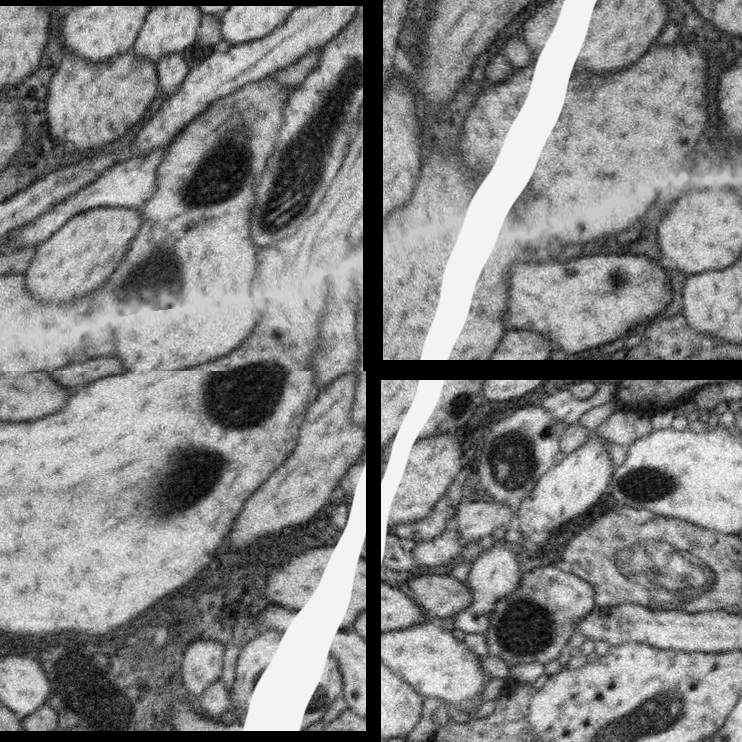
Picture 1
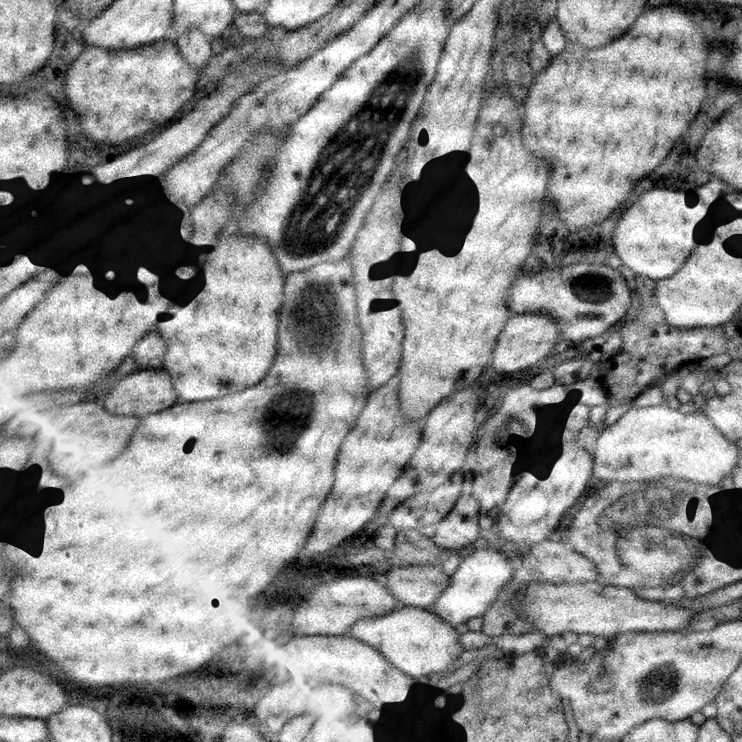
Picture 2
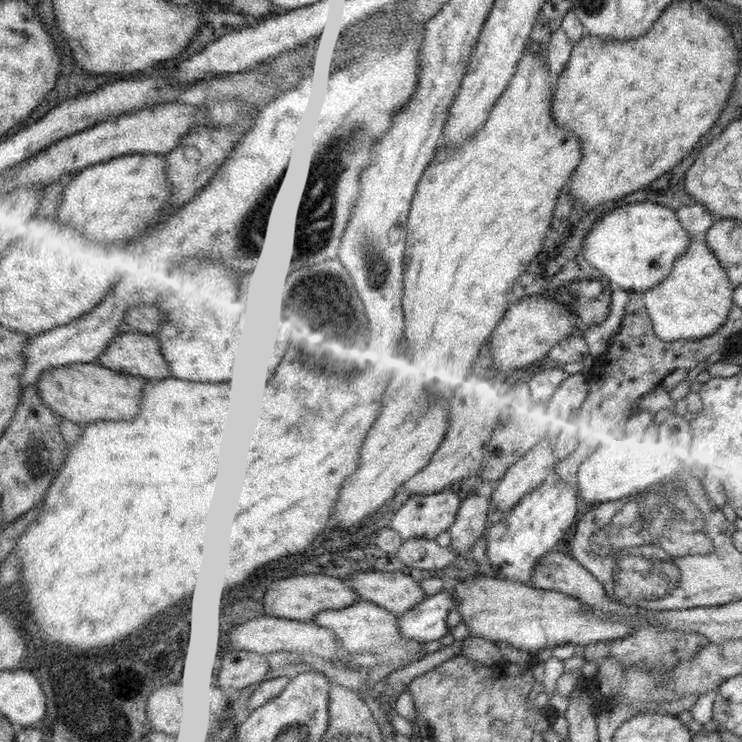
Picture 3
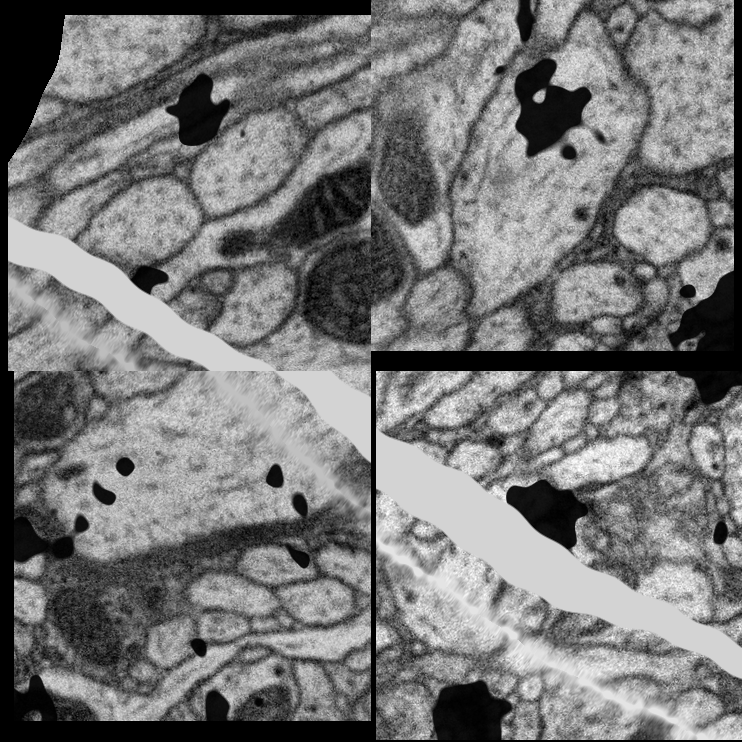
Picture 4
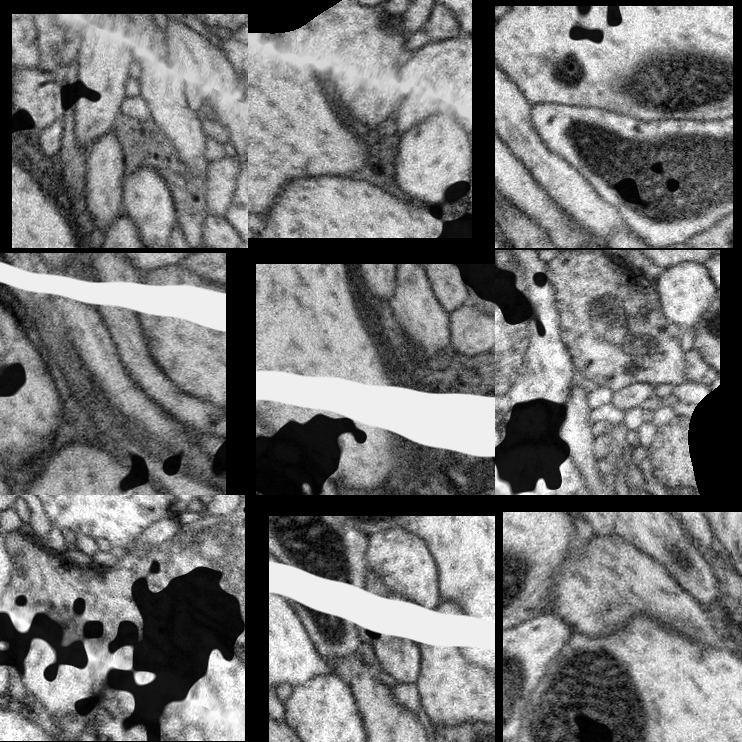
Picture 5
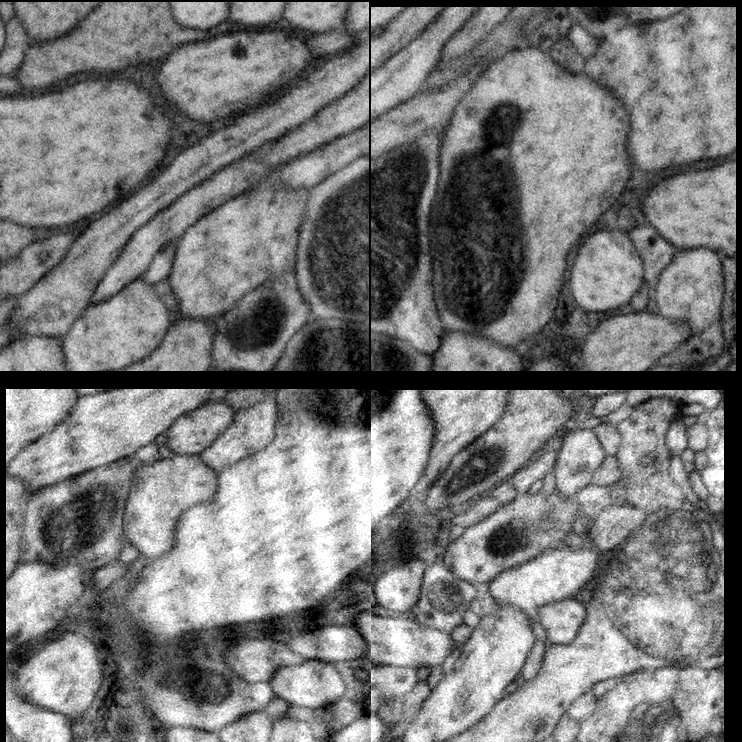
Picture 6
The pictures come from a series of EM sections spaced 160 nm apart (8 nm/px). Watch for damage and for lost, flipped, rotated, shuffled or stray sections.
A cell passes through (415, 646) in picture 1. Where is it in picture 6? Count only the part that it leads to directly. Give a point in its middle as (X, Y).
(317, 684)

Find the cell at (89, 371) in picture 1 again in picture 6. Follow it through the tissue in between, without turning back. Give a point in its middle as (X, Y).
(193, 433)

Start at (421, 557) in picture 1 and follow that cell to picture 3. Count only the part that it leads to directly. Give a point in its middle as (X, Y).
(465, 532)

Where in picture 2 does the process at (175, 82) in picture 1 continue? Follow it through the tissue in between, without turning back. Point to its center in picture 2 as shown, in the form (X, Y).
(195, 44)

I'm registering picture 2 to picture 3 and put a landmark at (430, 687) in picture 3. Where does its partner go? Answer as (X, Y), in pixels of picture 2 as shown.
(446, 682)

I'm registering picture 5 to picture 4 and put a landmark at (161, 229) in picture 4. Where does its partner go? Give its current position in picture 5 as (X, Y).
(337, 714)

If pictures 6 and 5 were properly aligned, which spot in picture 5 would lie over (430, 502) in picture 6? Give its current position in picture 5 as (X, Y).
(697, 586)

